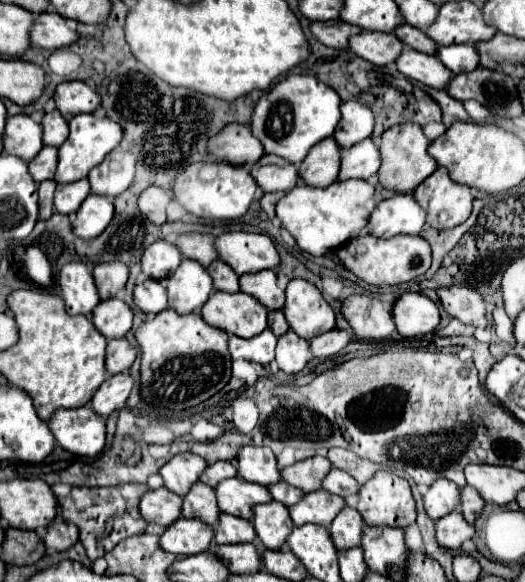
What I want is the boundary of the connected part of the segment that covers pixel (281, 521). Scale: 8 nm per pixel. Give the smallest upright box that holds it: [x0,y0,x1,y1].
[253,502,295,550]

